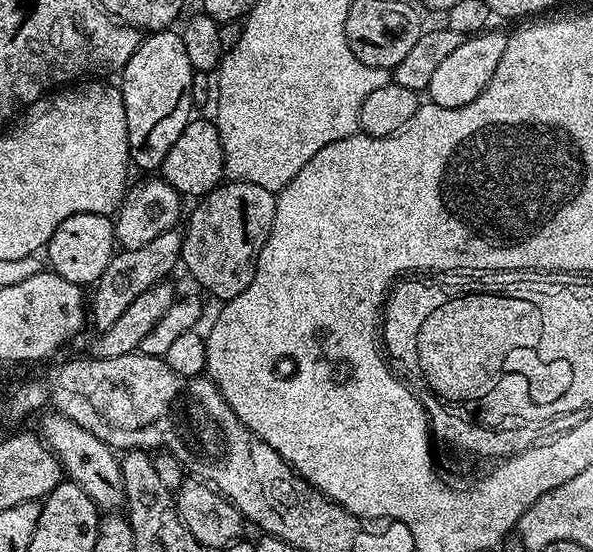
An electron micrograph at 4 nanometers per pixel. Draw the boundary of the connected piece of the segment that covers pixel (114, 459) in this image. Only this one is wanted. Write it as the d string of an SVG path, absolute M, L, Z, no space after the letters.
M60 413L42 414L40 438L45 440L45 446L53 452L53 456L61 462L62 472L72 482L79 484L91 497L91 501L102 512L113 513L126 506L121 464L114 448L107 446L95 433L87 433L83 425L75 425L67 416Z

